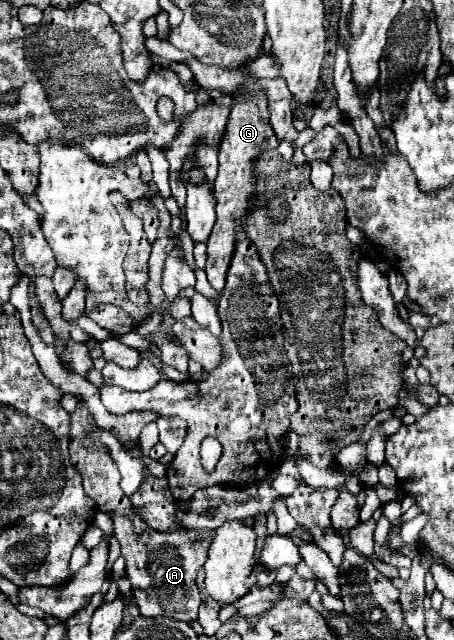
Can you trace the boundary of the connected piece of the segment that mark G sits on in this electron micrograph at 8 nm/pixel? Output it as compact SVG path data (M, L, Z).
M263 93L253 97L241 97L233 107L229 115L229 123L225 129L225 137L221 139L221 151L219 151L219 175L213 183L215 199L217 199L217 223L213 227L213 233L207 241L207 265L205 273L211 283L211 287L221 293L225 285L225 275L229 269L229 261L235 247L235 229L241 227L243 215L247 215L249 197L255 191L255 177L253 177L253 157L263 153L265 149L277 149L279 141L269 125L269 111L267 111L267 99Z

